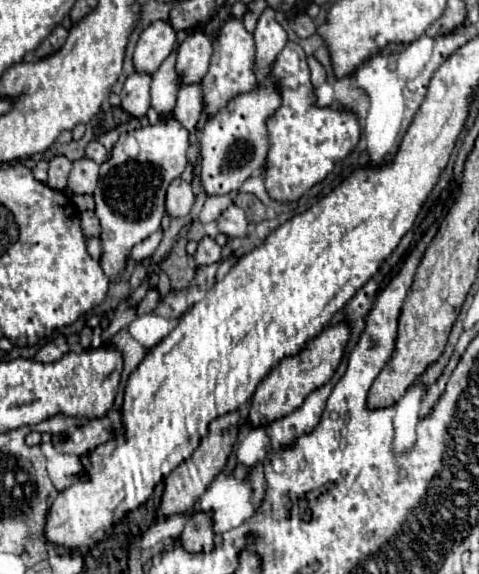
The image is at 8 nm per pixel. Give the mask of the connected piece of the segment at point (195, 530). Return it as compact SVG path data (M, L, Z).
M192 513L180 533L180 543L186 551L198 553L198 551L212 551L214 547L214 531L212 521L206 513Z

